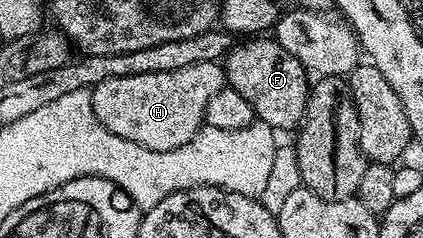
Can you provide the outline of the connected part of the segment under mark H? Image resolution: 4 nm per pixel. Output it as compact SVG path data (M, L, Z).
M220 62L187 65L187 69L175 69L171 73L139 73L139 77L115 77L111 81L103 81L92 88L95 117L115 137L123 137L123 141L135 141L135 145L143 145L156 151L179 149L179 145L187 145L205 121L207 101L215 97L222 87L226 86L225 68Z

